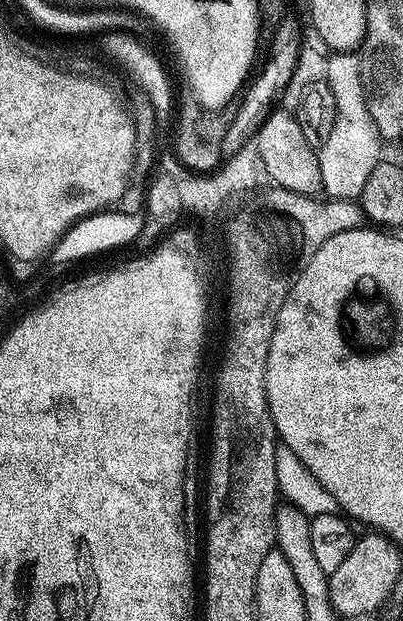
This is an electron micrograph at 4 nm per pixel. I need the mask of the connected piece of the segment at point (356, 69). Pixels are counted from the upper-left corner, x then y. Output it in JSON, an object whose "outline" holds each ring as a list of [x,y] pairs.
{"outline":[[[336,52],[328,62],[326,81],[330,92],[334,92],[334,129],[326,144],[318,148],[322,168],[323,193],[328,198],[359,199],[370,172],[382,160],[382,139],[364,99],[364,85],[360,75],[360,56],[356,52]]]}

